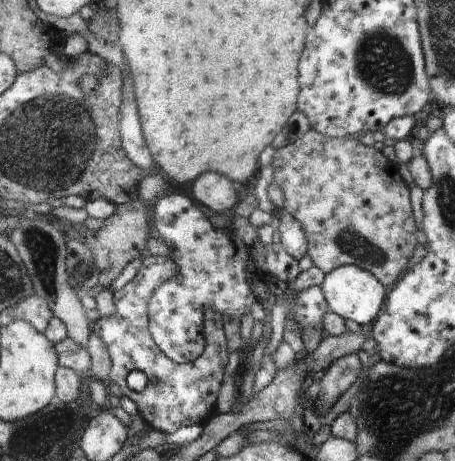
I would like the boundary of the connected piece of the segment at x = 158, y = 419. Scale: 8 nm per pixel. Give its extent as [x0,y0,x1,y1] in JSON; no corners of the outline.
[94,253,227,434]

